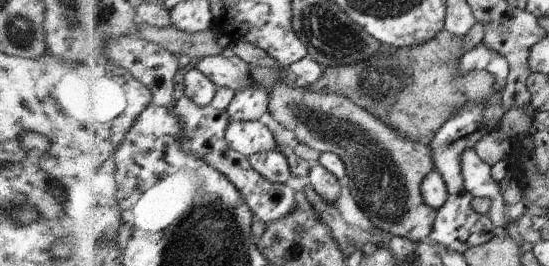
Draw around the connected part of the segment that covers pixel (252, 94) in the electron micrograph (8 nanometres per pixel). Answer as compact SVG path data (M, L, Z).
M256 83L253 88L236 92L228 112L235 122L256 122L270 111L271 96L269 91Z

